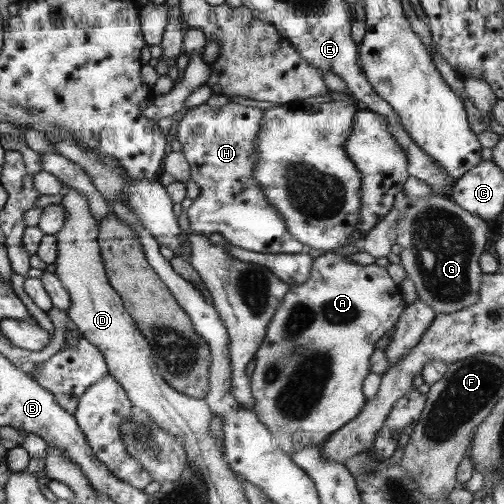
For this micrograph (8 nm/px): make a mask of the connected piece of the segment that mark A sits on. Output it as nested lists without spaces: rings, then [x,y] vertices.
[[[333,252],[314,258],[311,275],[304,284],[289,285],[254,356],[256,366],[251,381],[255,398],[252,409],[282,450],[291,456],[296,447],[308,443],[322,447],[337,430],[360,414],[367,401],[362,385],[371,373],[370,357],[375,353],[375,343],[394,329],[406,306],[400,286],[392,281],[386,267],[376,263],[360,265]]]

